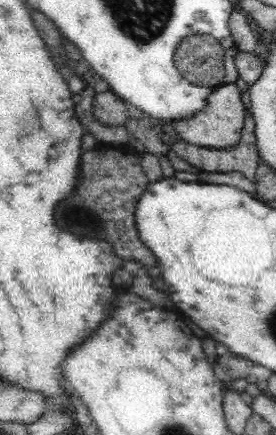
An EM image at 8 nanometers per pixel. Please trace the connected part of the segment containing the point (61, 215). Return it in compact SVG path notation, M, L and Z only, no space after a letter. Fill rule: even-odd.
M100 145L92 151L83 150L79 157L81 157L79 184L75 186L75 192L55 208L57 226L71 230L73 234L79 236L83 234L109 241L113 243L113 251L117 252L121 259L133 258L139 260L145 268L153 268L157 262L156 257L139 239L139 231L135 225L137 200L150 183L142 166L139 166L139 158L121 152L120 148Z

